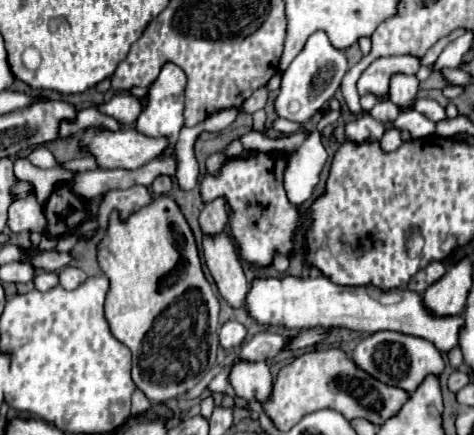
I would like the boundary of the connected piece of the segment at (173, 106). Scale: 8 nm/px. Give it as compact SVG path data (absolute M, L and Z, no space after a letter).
M163 66L159 78L149 86L147 106L137 120L137 130L141 130L141 134L163 136L173 148L183 126L181 94L185 94L185 84L185 74L179 66Z

